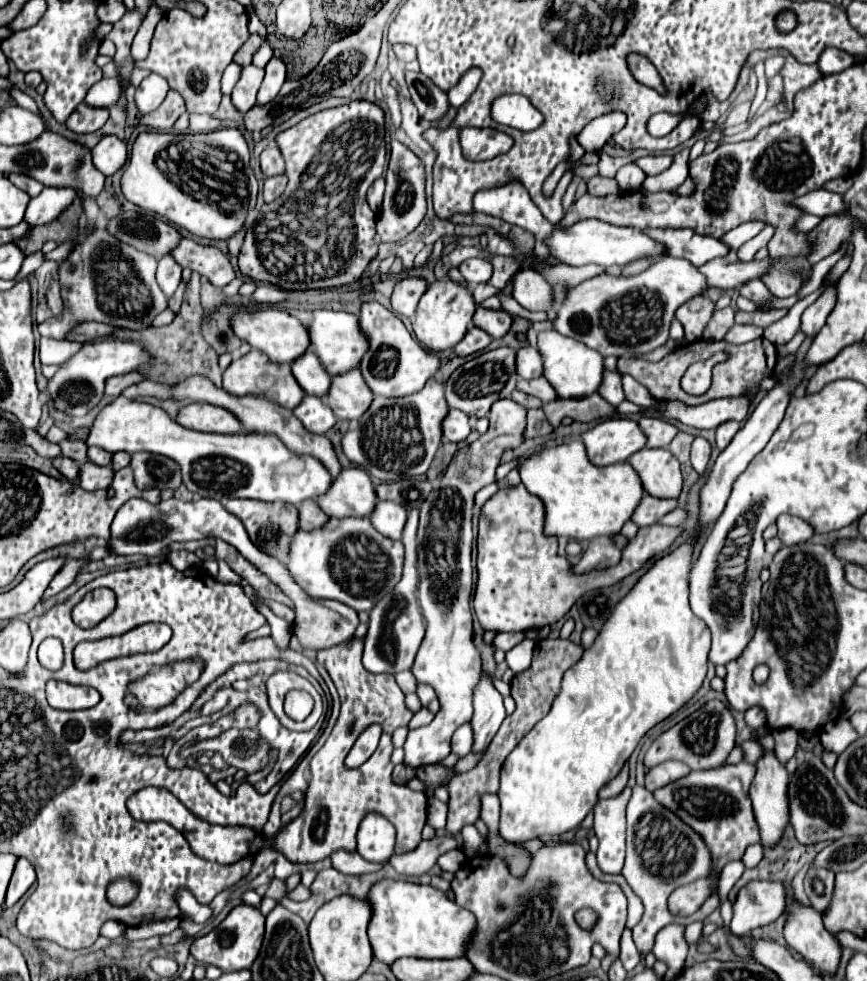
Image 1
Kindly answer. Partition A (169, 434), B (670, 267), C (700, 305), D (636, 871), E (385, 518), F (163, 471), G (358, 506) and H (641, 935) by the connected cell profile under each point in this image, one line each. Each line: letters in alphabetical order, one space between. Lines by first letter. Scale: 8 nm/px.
A
B
C
D H
E
F
G

